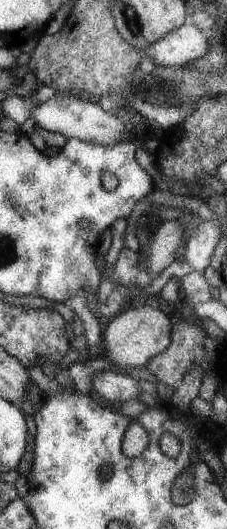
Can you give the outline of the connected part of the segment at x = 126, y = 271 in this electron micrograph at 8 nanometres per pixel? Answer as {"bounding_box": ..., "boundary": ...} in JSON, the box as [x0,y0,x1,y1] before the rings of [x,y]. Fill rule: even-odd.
{"bounding_box":[113,247,153,286],"boundary":[[[124,247],[118,256],[118,260],[115,263],[113,278],[114,283],[118,285],[130,286],[130,284],[136,284],[136,286],[148,286],[151,284],[153,278],[149,275],[147,270],[142,270],[138,262],[139,254]]]}

